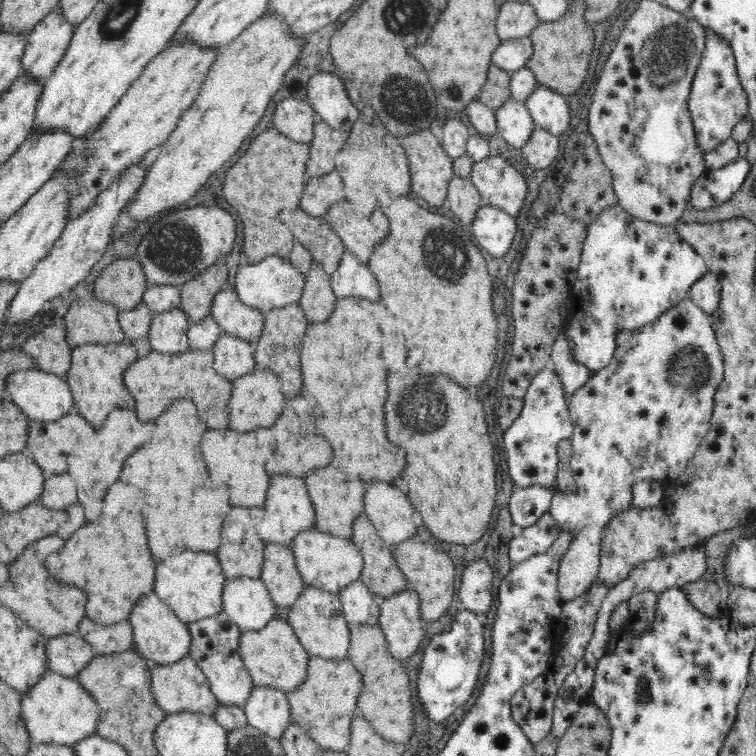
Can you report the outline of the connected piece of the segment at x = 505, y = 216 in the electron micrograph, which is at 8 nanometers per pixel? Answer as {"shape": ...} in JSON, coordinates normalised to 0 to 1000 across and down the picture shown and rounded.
{"shape":[[[640,270],[628,280],[620,306],[638,331],[664,341],[677,328],[683,312],[683,288],[659,274]]]}

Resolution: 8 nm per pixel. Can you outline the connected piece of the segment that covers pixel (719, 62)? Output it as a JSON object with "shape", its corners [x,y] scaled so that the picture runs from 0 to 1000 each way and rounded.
{"shape":[[[939,36],[935,44],[934,65],[930,66],[926,85],[918,101],[910,127],[910,146],[917,164],[922,196],[931,204],[947,198],[967,180],[972,164],[989,156],[989,128],[980,114],[968,62]]]}

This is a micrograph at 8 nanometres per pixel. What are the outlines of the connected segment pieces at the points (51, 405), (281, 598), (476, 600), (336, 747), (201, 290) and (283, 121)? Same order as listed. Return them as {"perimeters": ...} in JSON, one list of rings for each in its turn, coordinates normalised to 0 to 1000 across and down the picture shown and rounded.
{"perimeters":[[[[50,487],[17,491],[7,497],[5,516],[8,525],[26,538],[38,556],[73,558],[97,540],[95,517],[85,499],[58,492]]],[[[351,717],[344,759],[360,796],[369,803],[384,803],[405,774],[394,757],[386,725],[370,718]]],[[[627,741],[612,755],[606,788],[614,804],[643,812],[651,802],[651,751],[643,741]]],[[[410,866],[402,902],[386,914],[378,914],[382,943],[389,956],[397,959],[418,981],[434,993],[456,993],[462,987],[462,956],[472,944],[471,923],[478,915],[476,888],[458,872],[434,872]]],[[[291,348],[290,351],[280,352],[265,360],[263,364],[255,369],[250,369],[238,378],[239,382],[239,399],[238,407],[249,417],[251,426],[262,426],[272,418],[279,418],[276,406],[280,405],[282,392],[287,385],[299,381],[300,357]]],[[[381,128],[370,134],[360,152],[361,167],[370,176],[397,189],[410,189],[414,167],[419,159],[418,147],[407,132]]]]}

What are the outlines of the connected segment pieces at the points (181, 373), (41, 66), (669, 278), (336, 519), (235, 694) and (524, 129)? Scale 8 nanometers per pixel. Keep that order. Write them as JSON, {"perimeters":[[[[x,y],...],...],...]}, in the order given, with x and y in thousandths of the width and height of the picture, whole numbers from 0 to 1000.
{"perimeters":[[[[251,460],[250,466],[241,464],[237,468],[217,468],[206,464],[180,475],[165,485],[161,500],[168,516],[180,526],[180,542],[188,553],[206,553],[222,532],[230,532],[235,526],[251,526],[262,542],[280,545],[280,561],[278,566],[288,566],[286,553],[286,537],[302,532],[307,521],[307,507],[298,497],[288,495],[282,485],[283,470],[278,463],[262,463]]],[[[71,11],[34,45],[29,97],[58,104],[69,101],[93,58],[99,37],[83,11]]],[[[820,270],[799,276],[788,292],[776,298],[769,327],[769,344],[758,378],[759,401],[749,440],[759,452],[755,471],[782,492],[806,483],[820,439],[841,439],[865,426],[878,411],[911,392],[915,377],[934,362],[934,345],[902,315],[889,298],[864,298],[836,287]]],[[[437,619],[413,622],[402,635],[407,643],[409,661],[415,664],[417,698],[450,712],[466,713],[466,685],[471,685],[471,680],[463,677],[460,667],[452,667],[458,640],[444,635]]],[[[294,808],[262,823],[250,824],[249,836],[253,847],[250,868],[270,888],[271,899],[275,901],[283,921],[292,931],[323,937],[324,927],[329,923],[337,905],[323,881],[323,874],[317,870],[315,849],[320,833]]],[[[677,130],[652,148],[652,159],[657,177],[671,188],[676,202],[681,202],[698,188],[700,179],[709,168],[694,136]]]]}

